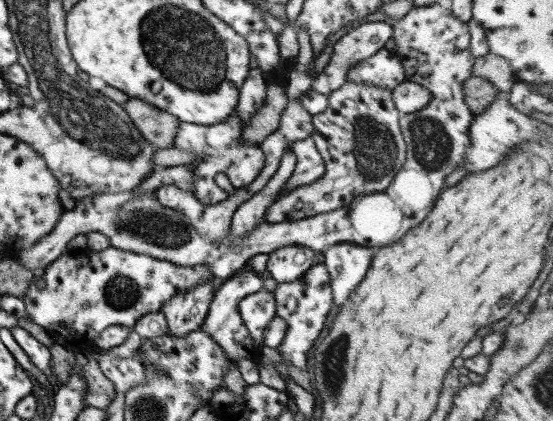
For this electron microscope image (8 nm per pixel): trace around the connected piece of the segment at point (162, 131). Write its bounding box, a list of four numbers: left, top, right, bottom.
[122,98,180,148]

